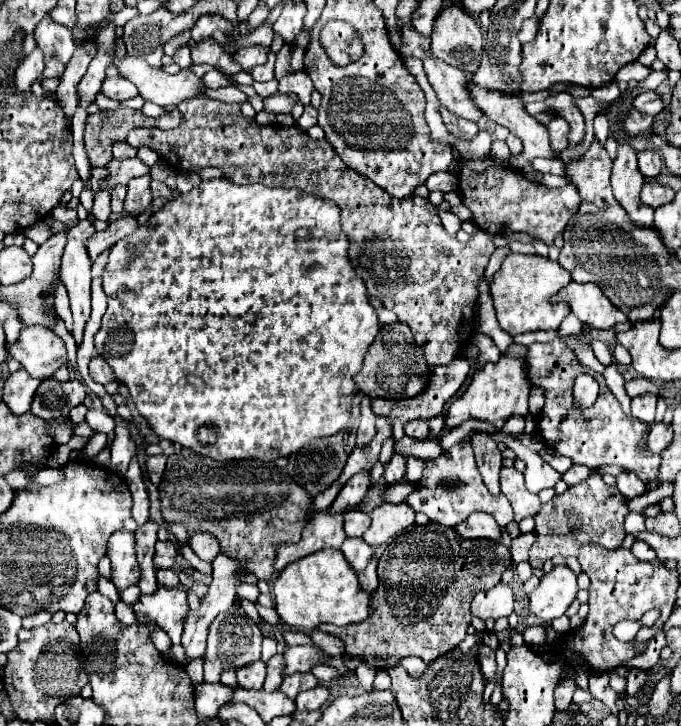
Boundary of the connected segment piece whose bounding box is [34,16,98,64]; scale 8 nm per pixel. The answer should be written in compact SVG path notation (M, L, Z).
M44 16L44 20L36 26L34 30L34 36L36 36L36 42L38 42L38 48L44 52L44 58L50 60L50 58L56 58L60 62L68 62L70 56L72 56L72 48L84 48L92 58L98 54L98 46L96 42L84 42L84 44L78 44L74 40L74 34L70 28L62 26L62 24L56 24L50 16Z

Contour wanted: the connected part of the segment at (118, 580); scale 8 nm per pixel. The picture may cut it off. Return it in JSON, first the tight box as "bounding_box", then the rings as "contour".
{"bounding_box":[108,530,140,592],"contour":[[[120,530],[114,532],[108,540],[108,554],[112,560],[112,582],[118,592],[138,584],[140,564],[136,558],[136,538],[134,532]]]}

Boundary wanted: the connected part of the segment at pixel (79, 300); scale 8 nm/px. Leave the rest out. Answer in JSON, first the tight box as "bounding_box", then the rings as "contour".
{"bounding_box":[60,220,94,342],"contour":[[[86,220],[84,224],[76,224],[68,234],[68,244],[62,254],[60,278],[70,296],[70,308],[74,314],[74,340],[82,342],[84,326],[90,316],[90,268],[92,260],[86,250],[86,240],[94,234],[94,226]]]}

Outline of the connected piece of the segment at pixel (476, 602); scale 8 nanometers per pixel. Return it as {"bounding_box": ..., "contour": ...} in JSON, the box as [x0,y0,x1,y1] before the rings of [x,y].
{"bounding_box":[472,582,514,620],"contour":[[[500,582],[490,590],[476,592],[472,600],[472,616],[478,616],[482,620],[488,620],[488,618],[496,620],[502,616],[510,616],[512,606],[514,606],[512,588]]]}

